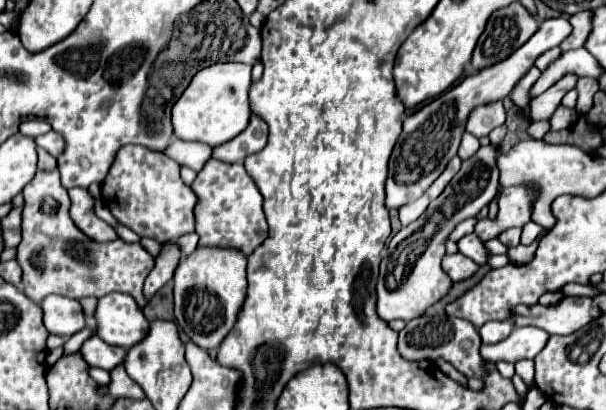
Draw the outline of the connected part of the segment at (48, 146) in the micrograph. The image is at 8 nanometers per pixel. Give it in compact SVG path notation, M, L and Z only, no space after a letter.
M50 130L48 134L38 136L38 138L36 138L36 144L42 146L46 152L50 152L54 158L58 158L58 156L64 152L64 148L66 148L64 136L58 134L58 132L54 132L54 130Z

